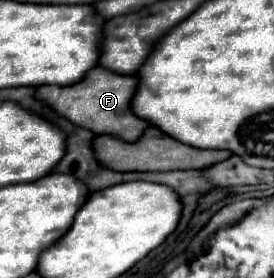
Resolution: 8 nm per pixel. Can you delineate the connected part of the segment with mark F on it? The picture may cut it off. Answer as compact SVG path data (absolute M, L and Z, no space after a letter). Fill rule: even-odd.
M102 66L92 68L84 80L72 86L40 86L36 96L48 102L60 116L66 116L76 126L88 128L94 134L114 134L126 142L136 142L144 130L150 126L146 120L138 118L132 112L132 96L138 86L138 76L112 74Z

